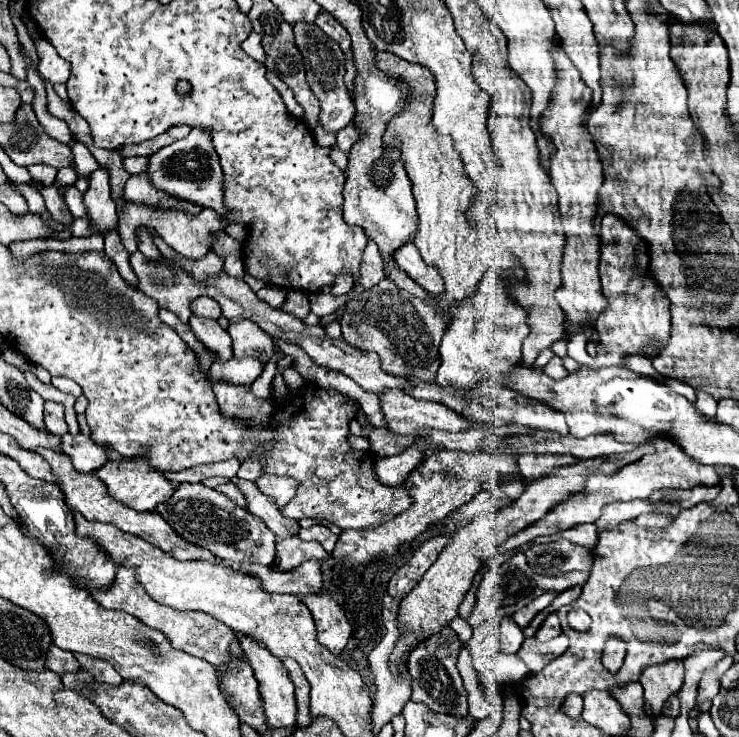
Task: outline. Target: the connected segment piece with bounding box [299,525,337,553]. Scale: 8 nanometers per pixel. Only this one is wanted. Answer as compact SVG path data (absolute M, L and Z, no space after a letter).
M313 525L309 529L301 529L299 537L303 541L311 541L311 539L319 541L327 553L331 553L333 547L335 547L335 543L337 543L337 535L329 527L325 527L325 525Z

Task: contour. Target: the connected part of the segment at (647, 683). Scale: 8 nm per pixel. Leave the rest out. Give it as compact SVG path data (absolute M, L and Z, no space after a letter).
M667 661L661 665L651 665L641 675L641 685L645 689L643 703L645 715L659 715L663 703L669 695L677 693L683 685L683 661Z

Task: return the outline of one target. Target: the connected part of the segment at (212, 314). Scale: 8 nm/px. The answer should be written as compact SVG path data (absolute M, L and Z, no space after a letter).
M197 297L195 301L191 301L191 311L197 317L205 317L205 319L213 319L213 321L217 321L221 317L219 303L211 297Z

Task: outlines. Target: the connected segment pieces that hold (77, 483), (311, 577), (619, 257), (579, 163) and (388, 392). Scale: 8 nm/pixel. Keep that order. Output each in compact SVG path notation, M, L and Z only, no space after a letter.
M37 449L37 453L51 465L51 471L55 473L55 479L59 483L59 487L65 493L65 501L71 509L79 511L87 521L101 521L101 523L111 523L115 527L119 527L125 533L133 533L149 543L153 543L155 547L163 549L167 555L179 559L179 561L207 561L211 565L225 565L225 561L219 561L219 557L215 557L211 551L199 547L199 545L191 545L187 539L179 537L179 533L175 533L175 529L171 529L171 525L157 513L157 511L147 511L147 513L139 513L127 505L123 505L121 501L115 501L111 497L111 493L107 493L107 487L103 485L103 481L99 481L99 477L95 477L95 473L79 473L73 465L71 459L63 453L57 453L53 449Z
M303 561L299 567L291 571L281 571L273 565L247 565L247 573L259 577L265 591L271 593L293 593L307 595L317 593L321 589L321 569L319 561Z
M611 213L601 219L601 263L599 277L609 307L595 321L599 333L597 357L605 365L623 365L629 355L655 357L669 343L671 315L669 299L647 275L647 247L623 221Z
M555 49L557 85L551 97L549 109L543 113L543 133L547 133L557 151L551 157L551 183L559 195L558 206L563 213L573 213L573 209L587 209L587 217L597 215L599 189L603 185L603 169L595 151L595 143L585 127L585 111L591 103L591 89L583 85L579 71L567 59L563 49Z
M383 389L383 393L377 393L379 403L381 403L381 411L385 417L385 425L391 433L399 433L399 435L409 435L413 431L419 429L443 429L443 431L463 431L463 429L471 429L471 427L479 427L475 423L465 421L461 415L457 415L455 411L451 411L449 407L441 405L441 403L433 403L433 401L423 401L423 399L415 399L407 393L403 393L401 389Z

